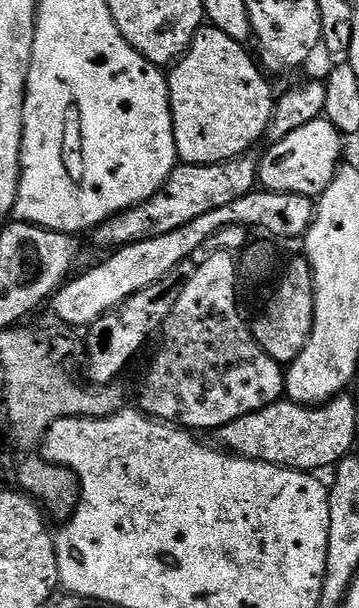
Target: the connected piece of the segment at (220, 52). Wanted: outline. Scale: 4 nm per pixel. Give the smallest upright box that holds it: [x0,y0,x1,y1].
[167,27,276,165]

